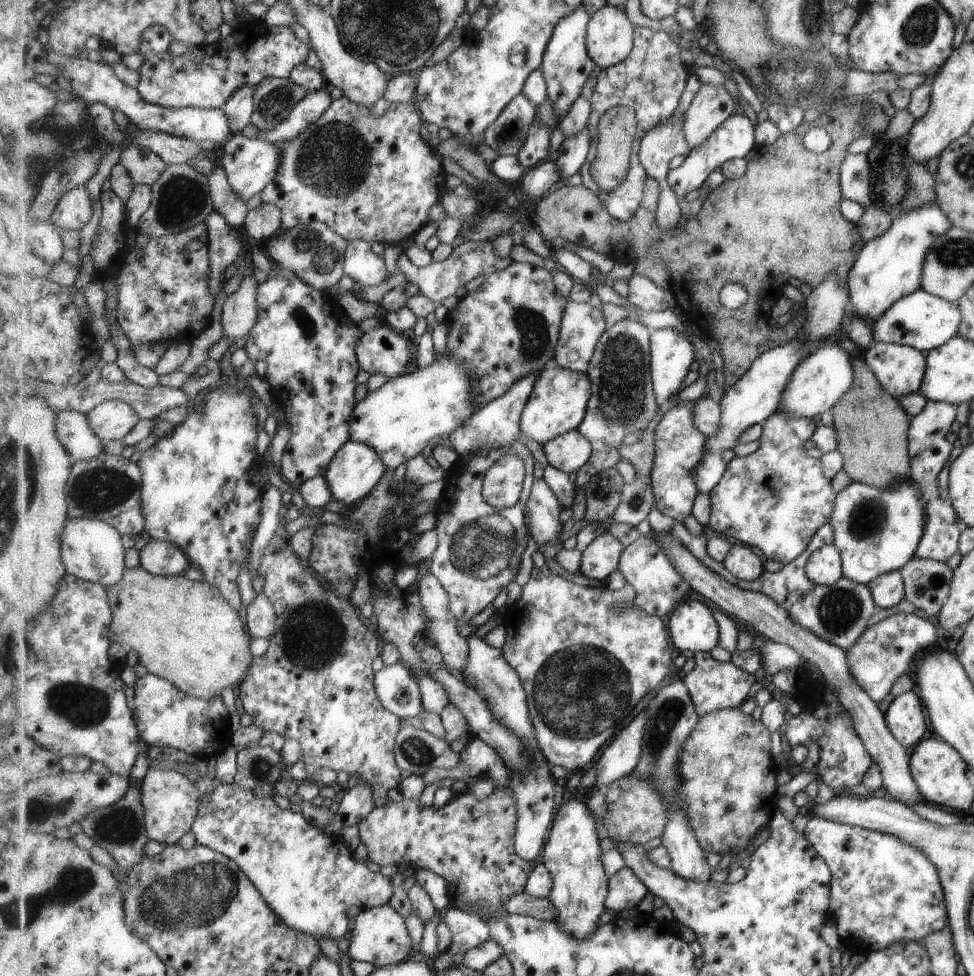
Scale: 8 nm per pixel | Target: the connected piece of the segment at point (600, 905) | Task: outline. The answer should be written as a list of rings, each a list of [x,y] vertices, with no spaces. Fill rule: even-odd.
[[[571,799],[560,806],[555,822],[549,835],[549,842],[545,845],[543,862],[549,868],[554,878],[554,887],[549,898],[557,909],[558,915],[555,922],[561,925],[565,932],[572,934],[576,940],[587,938],[596,933],[601,922],[601,914],[607,912],[606,898],[610,889],[610,876],[606,871],[602,859],[601,842],[602,830],[596,816],[590,811],[583,800]]]

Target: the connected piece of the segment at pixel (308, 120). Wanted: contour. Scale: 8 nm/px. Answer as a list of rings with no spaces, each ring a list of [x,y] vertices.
[[[320,88],[315,92],[309,93],[300,103],[293,108],[290,116],[279,123],[270,131],[257,130],[257,138],[270,143],[280,143],[295,138],[300,135],[303,130],[309,128],[311,124],[317,122],[333,102],[331,94]]]

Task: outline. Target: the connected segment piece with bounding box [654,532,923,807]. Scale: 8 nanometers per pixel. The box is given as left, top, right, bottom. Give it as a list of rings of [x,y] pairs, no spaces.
[[[655,533],[654,538],[671,557],[676,569],[692,586],[692,590],[723,608],[727,614],[741,618],[743,622],[753,626],[760,634],[772,641],[789,645],[799,651],[809,663],[815,664],[824,676],[824,680],[835,688],[836,699],[852,718],[852,727],[872,761],[879,767],[882,787],[890,798],[908,807],[912,804],[923,804],[921,802],[922,796],[910,775],[909,755],[905,752],[906,749],[892,737],[890,729],[887,728],[884,713],[877,708],[876,702],[873,702],[870,696],[867,696],[865,691],[853,680],[843,650],[821,640],[820,636],[817,636],[801,623],[796,623],[796,620],[790,617],[789,611],[774,598],[757,591],[743,590],[727,582],[720,574],[713,572],[711,568],[704,565],[702,560],[691,553],[688,547],[681,543],[673,533]]]

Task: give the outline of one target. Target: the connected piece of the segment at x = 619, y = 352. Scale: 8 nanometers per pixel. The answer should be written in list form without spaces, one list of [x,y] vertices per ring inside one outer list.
[[[626,318],[609,327],[594,352],[588,375],[592,380],[592,395],[588,411],[578,428],[591,442],[594,452],[587,464],[577,472],[576,486],[583,489],[592,476],[607,471],[621,460],[620,446],[630,433],[643,431],[658,414],[652,377],[653,330],[633,318]]]

